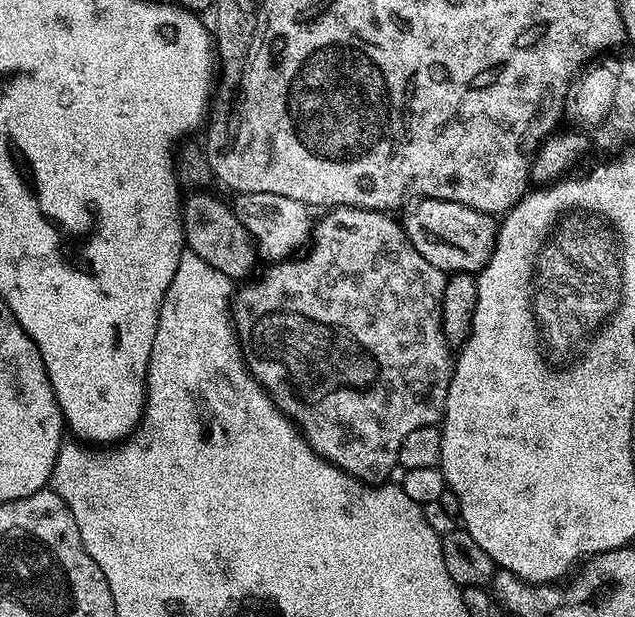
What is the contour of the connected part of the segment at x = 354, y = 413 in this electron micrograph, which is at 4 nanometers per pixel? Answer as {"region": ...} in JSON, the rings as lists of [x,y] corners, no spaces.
{"region":[[[340,206],[323,214],[326,215],[322,219],[317,219],[312,231],[312,245],[305,253],[293,260],[275,261],[269,265],[272,267],[263,278],[255,277],[249,284],[242,286],[243,290],[241,287],[237,291],[232,302],[232,321],[238,341],[242,344],[242,357],[246,359],[251,374],[258,379],[263,389],[268,391],[283,413],[297,422],[307,443],[326,461],[341,466],[361,482],[370,484],[387,477],[386,458],[390,458],[394,450],[400,452],[400,443],[404,441],[404,436],[408,436],[408,432],[421,426],[441,423],[446,412],[448,388],[454,375],[455,364],[452,347],[442,331],[442,297],[447,275],[440,268],[428,264],[428,260],[424,260],[424,256],[416,252],[403,223],[399,219],[397,222],[389,213],[381,210],[361,210],[355,206]]]}

